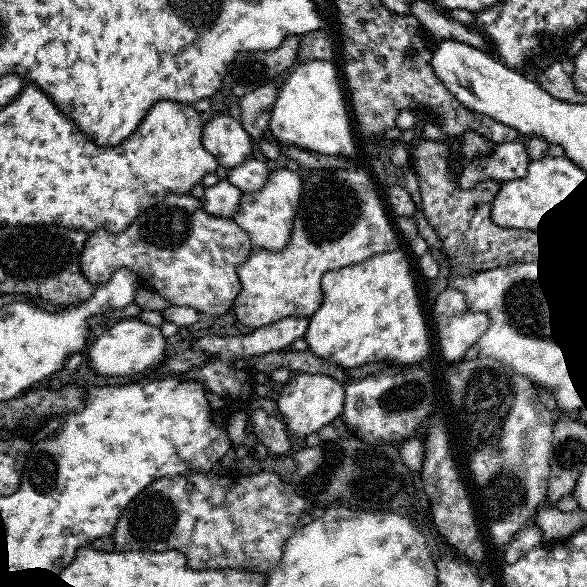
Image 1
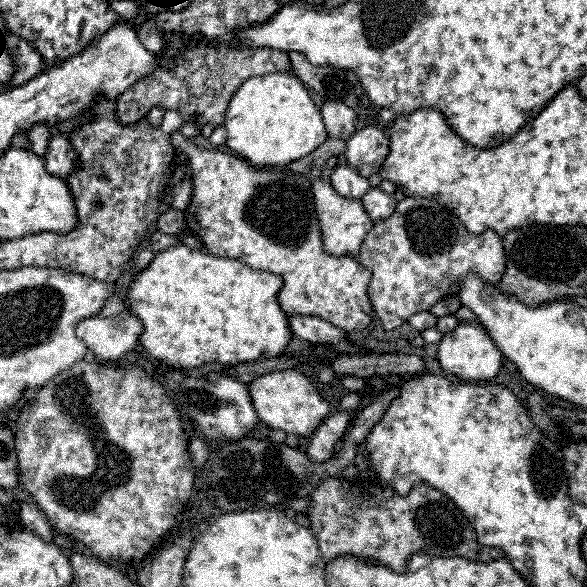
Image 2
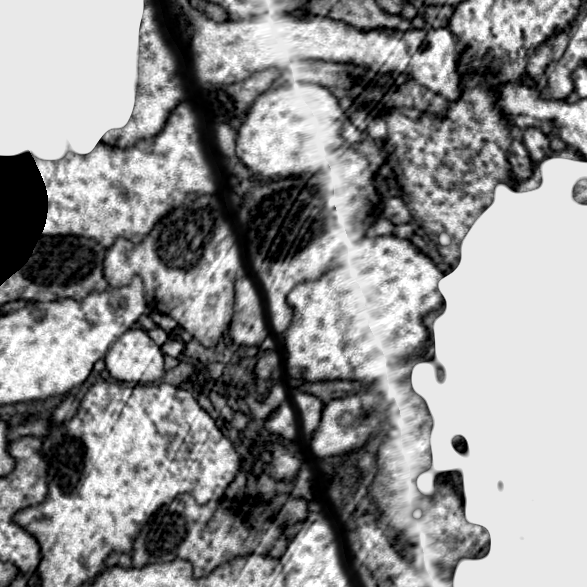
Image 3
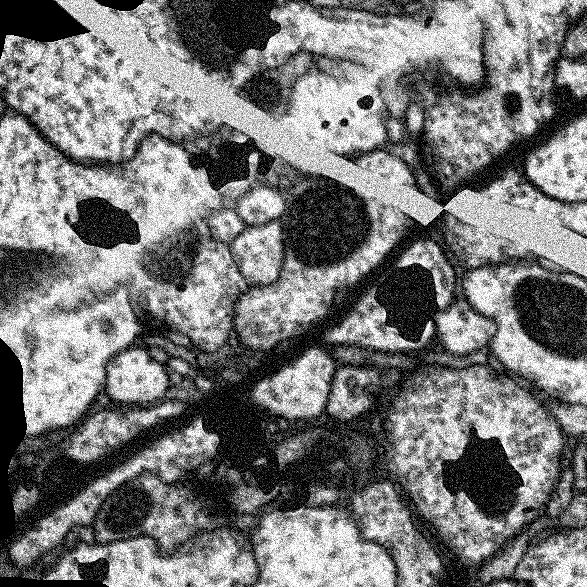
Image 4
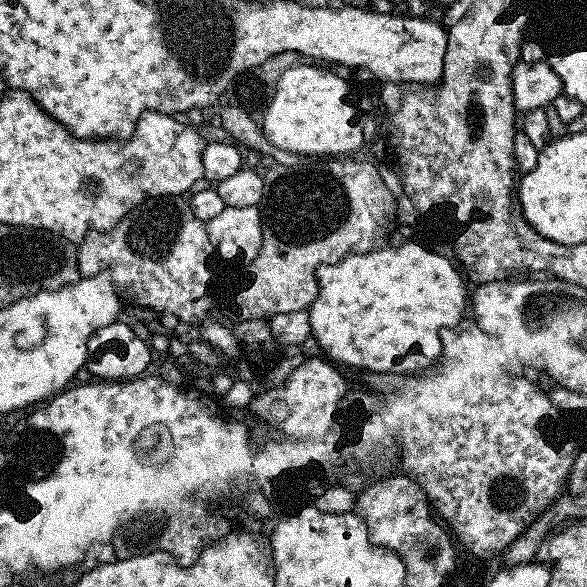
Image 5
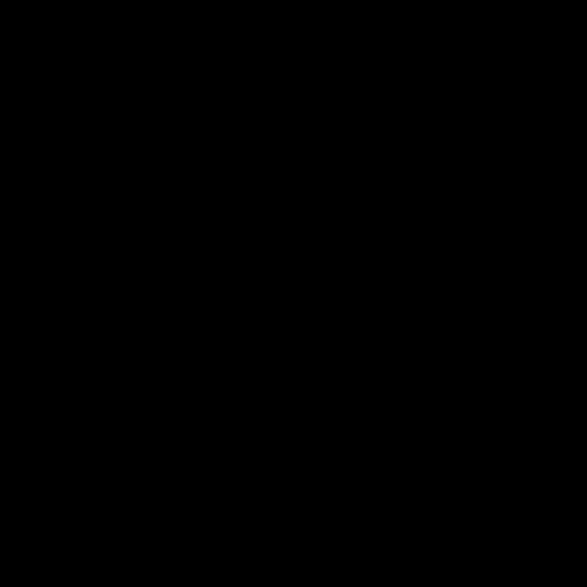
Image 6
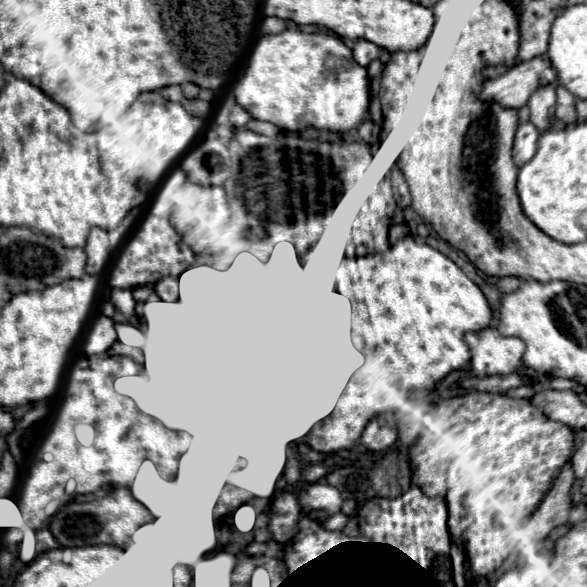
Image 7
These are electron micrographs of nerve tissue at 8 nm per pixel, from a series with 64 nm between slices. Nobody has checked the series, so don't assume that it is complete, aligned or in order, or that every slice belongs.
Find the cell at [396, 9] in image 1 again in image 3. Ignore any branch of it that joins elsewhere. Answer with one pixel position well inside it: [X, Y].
[388, 0]

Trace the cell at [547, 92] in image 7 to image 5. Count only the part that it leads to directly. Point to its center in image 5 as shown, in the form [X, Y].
[536, 125]

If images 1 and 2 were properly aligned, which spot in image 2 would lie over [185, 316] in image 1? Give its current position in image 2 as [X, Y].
[422, 321]

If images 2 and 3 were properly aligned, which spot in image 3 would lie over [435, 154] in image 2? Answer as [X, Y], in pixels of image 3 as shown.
[180, 154]

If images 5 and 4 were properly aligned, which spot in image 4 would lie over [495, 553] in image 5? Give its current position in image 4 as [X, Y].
[482, 559]

